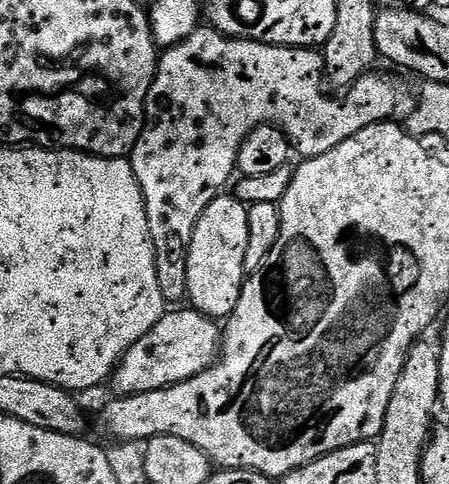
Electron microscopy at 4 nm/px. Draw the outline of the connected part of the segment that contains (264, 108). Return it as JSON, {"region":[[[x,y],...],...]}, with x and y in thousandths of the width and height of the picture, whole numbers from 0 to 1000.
{"region":[[[445,58],[432,62],[410,87],[361,105],[345,163],[332,182],[318,271],[290,314],[287,333],[305,364],[305,380],[314,380],[323,438],[332,446],[332,488],[345,514],[350,587],[359,587],[365,626],[399,628],[405,626],[399,622],[416,616],[421,504],[430,496],[430,471],[439,471],[448,438],[457,438],[474,411],[499,399],[503,384],[497,382],[526,366],[532,308],[546,281],[555,281],[563,264],[601,256],[637,277],[655,316],[668,329],[724,322],[724,314],[751,306],[751,298],[777,289],[777,281],[795,281],[795,273],[831,256],[882,242],[889,186],[875,163],[835,151],[806,153],[753,211],[746,202],[719,196],[719,114],[702,99],[601,95],[543,79],[503,79],[477,58]]]}

